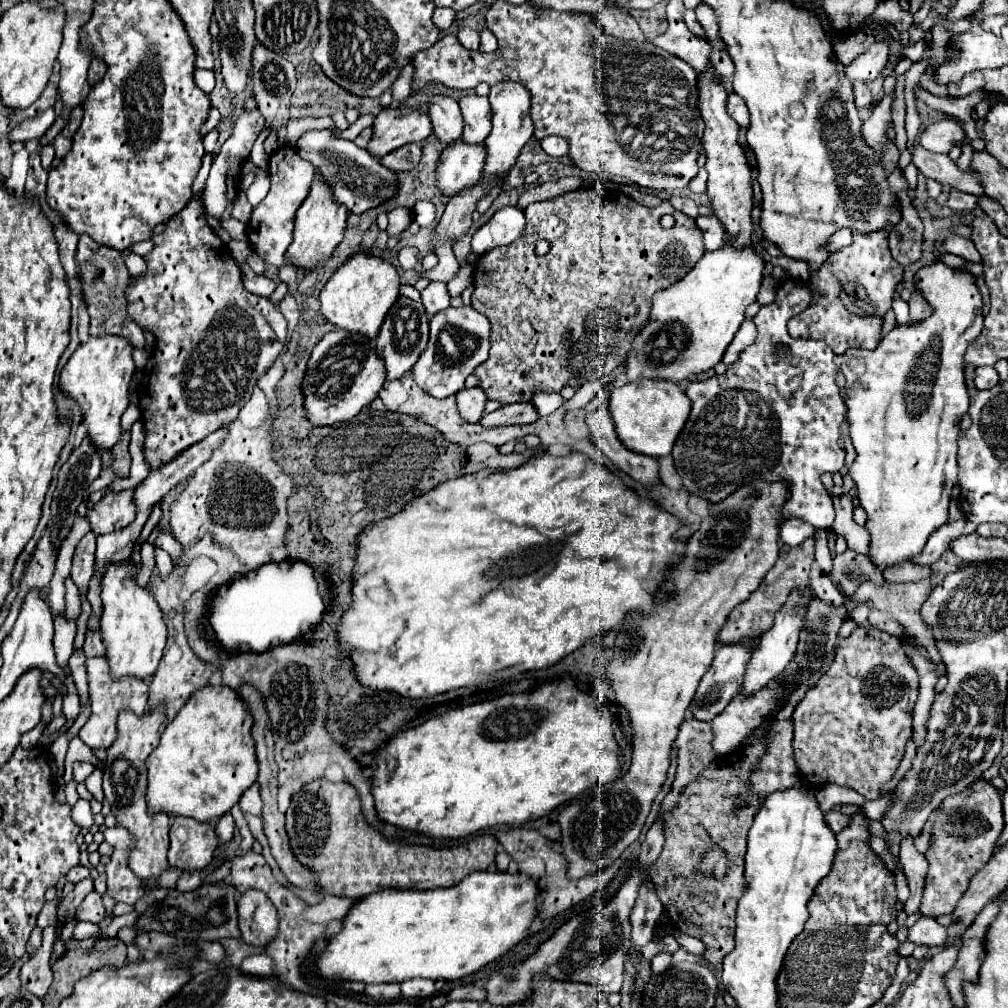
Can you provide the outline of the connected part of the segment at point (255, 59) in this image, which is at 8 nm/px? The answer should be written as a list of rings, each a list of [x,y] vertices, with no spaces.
[[[258,42],[252,54],[252,78],[254,78],[254,96],[256,96],[258,108],[266,120],[266,128],[270,130],[264,142],[266,154],[270,156],[278,148],[278,130],[288,124],[288,108],[290,108],[290,96],[294,94],[294,88],[296,88],[296,72],[294,72],[294,66],[284,56],[272,52],[270,48],[264,48],[264,44]]]

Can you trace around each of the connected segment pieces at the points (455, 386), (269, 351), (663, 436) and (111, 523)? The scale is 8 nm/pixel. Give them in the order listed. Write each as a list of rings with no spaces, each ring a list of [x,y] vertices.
[[[450,306],[434,314],[430,320],[428,348],[420,354],[420,360],[412,368],[414,382],[420,384],[420,388],[424,388],[424,392],[428,392],[434,398],[454,396],[464,388],[466,376],[470,376],[474,368],[488,358],[488,348],[490,348],[488,336],[490,336],[488,318],[484,318],[472,306],[460,306],[460,308]]]
[[[192,198],[188,202],[188,206],[184,208],[184,212],[180,212],[180,216],[174,216],[172,220],[168,220],[166,224],[166,232],[164,234],[156,234],[152,238],[154,242],[154,250],[150,254],[144,256],[146,264],[148,264],[148,272],[140,278],[132,278],[132,284],[128,286],[128,314],[136,320],[136,324],[140,324],[140,328],[150,330],[152,334],[156,334],[156,350],[150,356],[146,368],[144,368],[144,378],[142,384],[138,388],[138,396],[140,396],[140,412],[144,418],[144,426],[146,426],[146,440],[144,440],[144,456],[146,462],[150,466],[150,470],[160,468],[162,464],[166,464],[168,460],[172,460],[178,452],[186,450],[188,446],[204,440],[210,432],[214,432],[216,428],[220,428],[220,424],[228,424],[232,420],[238,418],[240,408],[250,400],[250,394],[258,382],[258,378],[262,374],[266,374],[274,360],[278,358],[278,354],[282,352],[284,344],[286,344],[286,318],[280,314],[280,310],[276,308],[276,304],[270,302],[270,298],[264,296],[256,296],[252,292],[248,292],[242,284],[242,272],[238,262],[232,258],[230,250],[224,248],[222,240],[218,238],[218,234],[208,226],[206,222],[206,210],[200,198]]]
[[[638,380],[610,390],[610,412],[620,440],[638,454],[668,456],[692,410],[686,392],[672,380]]]
[[[106,490],[106,494],[96,502],[92,508],[88,508],[86,518],[92,526],[94,534],[106,534],[120,530],[136,520],[136,502],[134,502],[134,490]]]

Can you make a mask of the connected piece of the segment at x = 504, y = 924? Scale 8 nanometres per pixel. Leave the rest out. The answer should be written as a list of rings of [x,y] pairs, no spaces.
[[[482,870],[468,874],[462,882],[450,888],[436,890],[392,890],[384,888],[370,896],[364,896],[348,916],[342,920],[342,932],[332,936],[318,958],[318,972],[328,980],[362,980],[366,984],[382,982],[404,982],[408,978],[444,978],[458,980],[464,978],[496,958],[512,950],[530,924],[540,914],[540,886],[528,880],[526,874],[502,872],[502,870]]]

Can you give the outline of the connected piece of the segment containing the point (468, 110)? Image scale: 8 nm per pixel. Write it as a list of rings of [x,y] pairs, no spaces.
[[[472,94],[472,96],[462,96],[458,100],[458,104],[462,110],[462,118],[464,118],[462,140],[470,142],[470,144],[484,142],[492,128],[490,118],[488,118],[488,112],[490,112],[488,98]]]

